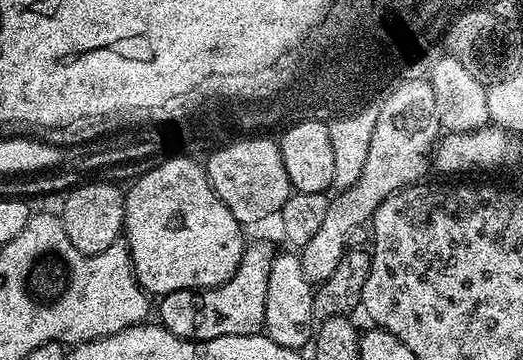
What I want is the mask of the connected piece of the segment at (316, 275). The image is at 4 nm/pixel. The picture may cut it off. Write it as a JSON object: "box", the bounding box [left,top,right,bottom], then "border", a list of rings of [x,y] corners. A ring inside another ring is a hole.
{"box":[300,79,440,286],"border":[[[429,79],[406,80],[395,84],[389,103],[373,113],[372,142],[368,142],[368,158],[360,178],[350,188],[341,189],[331,199],[328,214],[320,230],[300,250],[304,274],[317,286],[324,283],[336,270],[344,251],[343,237],[354,228],[361,228],[373,217],[375,210],[394,192],[417,184],[426,171],[431,171],[432,157],[440,139],[436,118],[436,98]]]}

